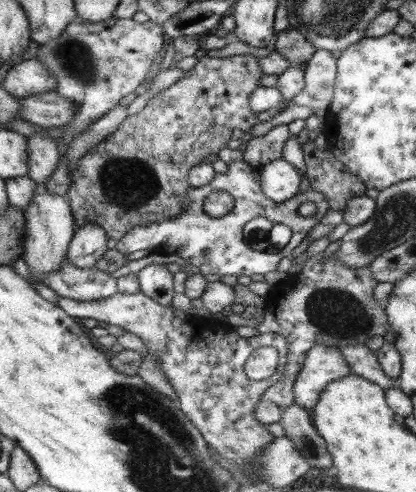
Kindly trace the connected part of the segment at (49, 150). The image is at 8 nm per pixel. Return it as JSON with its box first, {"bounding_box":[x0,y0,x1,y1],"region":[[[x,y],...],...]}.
{"bounding_box":[27,133,60,183],"region":[[[45,133],[28,138],[29,173],[27,177],[35,183],[46,183],[55,173],[60,161],[58,144]]]}

